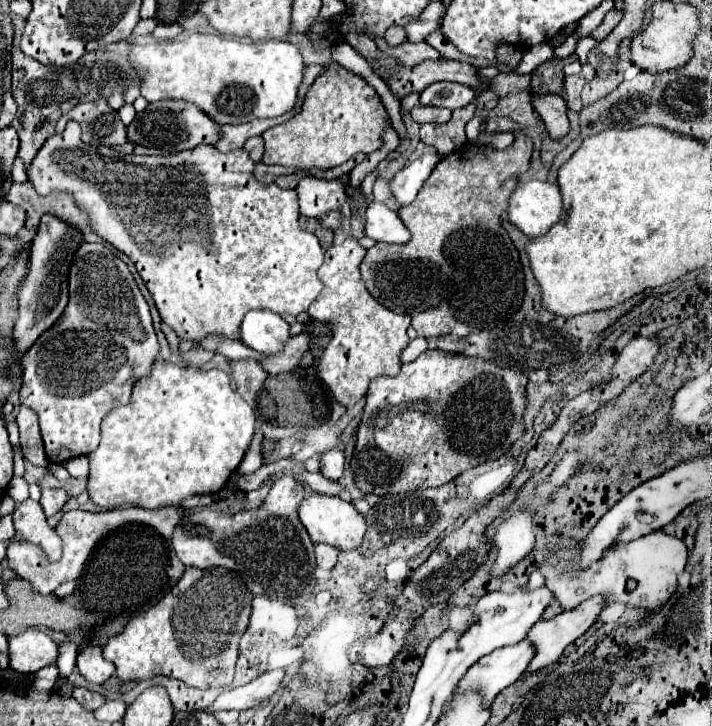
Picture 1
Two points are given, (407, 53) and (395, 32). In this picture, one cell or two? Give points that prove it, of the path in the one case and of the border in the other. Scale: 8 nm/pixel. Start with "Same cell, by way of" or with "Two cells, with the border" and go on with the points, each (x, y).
Two cells, with the border (384, 38), (385, 42), (387, 42), (387, 44), (390, 47), (395, 47), (403, 44), (403, 42), (408, 41)

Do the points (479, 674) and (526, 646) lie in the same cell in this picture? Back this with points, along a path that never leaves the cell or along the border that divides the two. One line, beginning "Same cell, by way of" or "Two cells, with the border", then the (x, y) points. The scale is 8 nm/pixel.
Same cell, by way of (502, 663)

